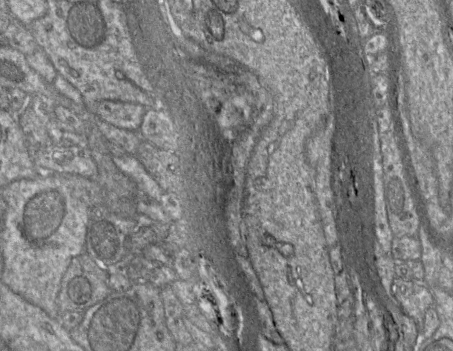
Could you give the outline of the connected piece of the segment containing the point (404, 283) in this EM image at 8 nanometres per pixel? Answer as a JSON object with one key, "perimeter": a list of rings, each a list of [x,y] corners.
{"perimeter":[[[396,277],[393,280],[391,292],[401,309],[405,310],[409,317],[415,321],[421,335],[424,314],[429,307],[434,306],[430,288],[423,282]]]}

